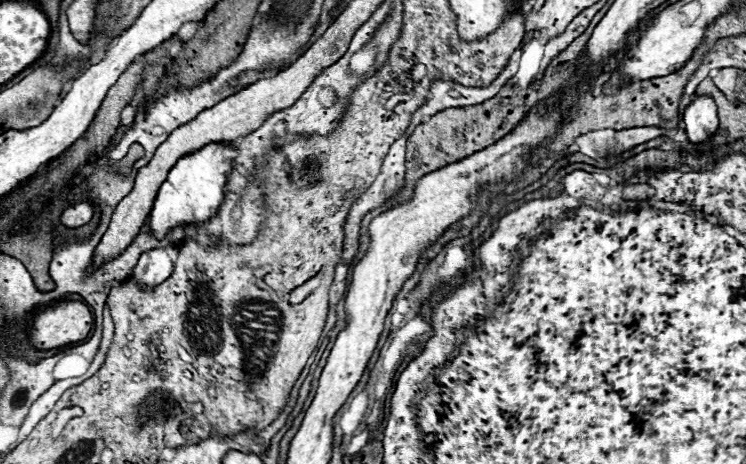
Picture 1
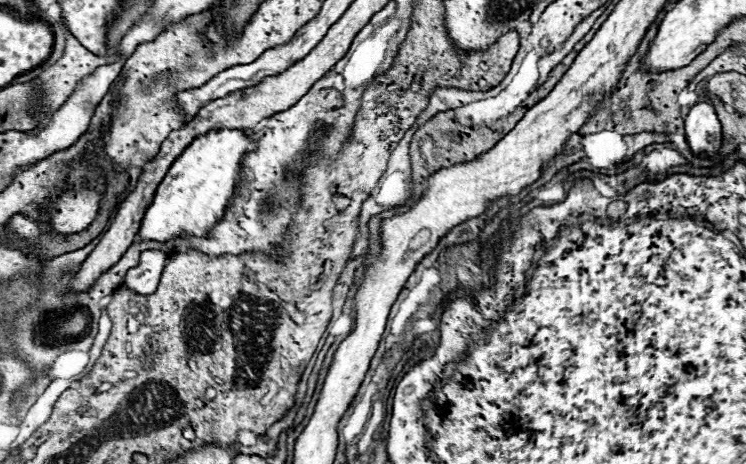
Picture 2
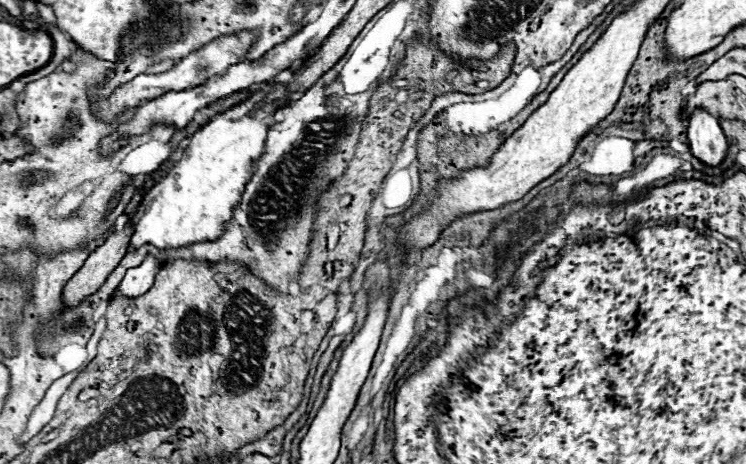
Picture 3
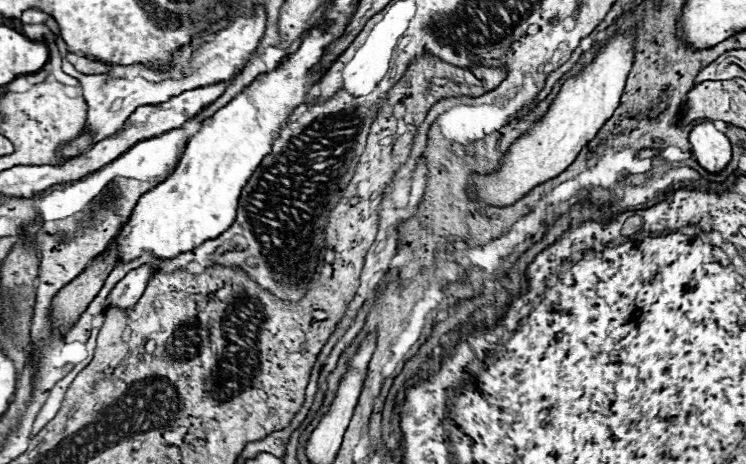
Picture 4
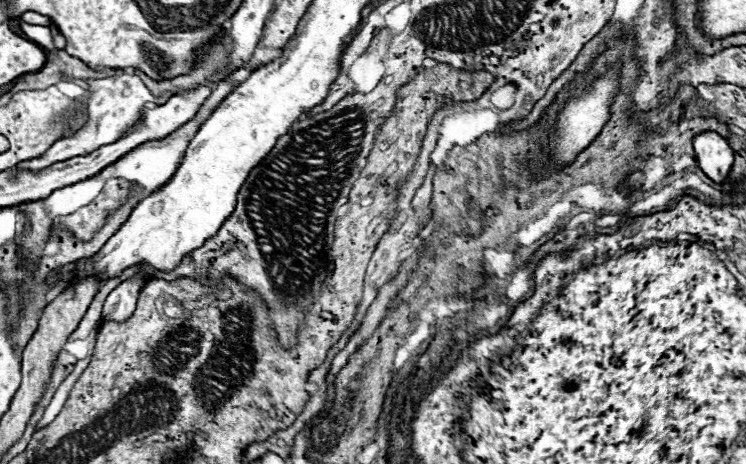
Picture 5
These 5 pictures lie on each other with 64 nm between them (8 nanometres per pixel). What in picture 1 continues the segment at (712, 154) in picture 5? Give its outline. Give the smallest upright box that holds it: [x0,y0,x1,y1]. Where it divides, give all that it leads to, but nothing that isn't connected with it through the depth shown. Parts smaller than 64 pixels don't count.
[684,96,718,144]

